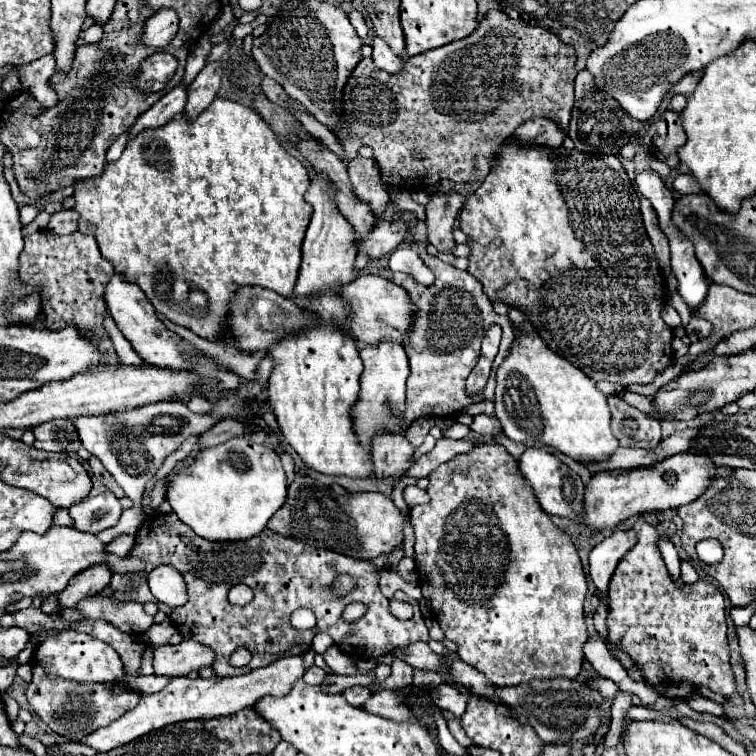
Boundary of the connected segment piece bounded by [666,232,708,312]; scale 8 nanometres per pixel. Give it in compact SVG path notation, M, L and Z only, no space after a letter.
M666 232L672 252L672 272L678 278L678 294L696 312L708 294L708 282L696 256L692 256L692 242L684 240L680 232Z

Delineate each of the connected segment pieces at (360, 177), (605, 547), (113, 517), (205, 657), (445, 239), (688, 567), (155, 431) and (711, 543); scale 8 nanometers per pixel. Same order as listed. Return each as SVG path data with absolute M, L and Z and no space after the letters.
M368 158L350 160L348 176L354 196L360 202L366 202L372 208L374 216L384 214L384 208L388 204L388 192L386 192L386 184L380 180L376 162Z
M616 530L590 552L590 576L600 592L608 590L608 582L620 558L636 544L634 530Z
M108 490L96 496L88 496L86 500L70 506L70 516L74 518L74 526L80 532L88 534L114 526L120 520L120 514L122 514L120 500Z
M182 640L176 646L158 646L154 650L154 674L158 676L186 676L192 670L212 668L216 652L204 644Z
M460 192L438 194L430 198L426 204L426 226L428 226L428 240L438 248L438 252L452 254L456 248L456 240L452 236L454 222L464 208L466 198Z
M682 562L682 576L684 584L696 584L700 578L698 578L698 572L694 570L694 566L690 562Z
M270 356L262 358L256 368L258 378L248 380L236 392L222 396L218 402L212 404L212 412L208 414L194 414L186 408L184 402L168 400L164 404L148 404L144 408L134 408L128 412L112 412L104 416L82 416L82 418L76 418L74 424L76 424L82 446L104 464L104 468L112 474L116 484L122 486L126 496L134 500L134 504L138 504L144 492L144 486L156 476L164 460L174 450L178 450L180 444L190 436L202 436L204 432L212 430L220 420L228 416L236 416L240 410L244 410L266 388L272 368L274 368L274 360Z
M702 540L696 544L696 554L704 564L718 564L724 558L722 544L718 540Z

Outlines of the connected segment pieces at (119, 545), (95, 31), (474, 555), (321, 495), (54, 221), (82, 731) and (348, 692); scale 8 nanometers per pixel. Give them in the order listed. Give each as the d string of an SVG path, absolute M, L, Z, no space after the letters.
M120 534L110 544L106 544L106 552L116 554L118 558L124 558L132 550L134 542L136 542L136 536L134 534Z
M94 24L90 28L80 30L80 40L84 40L84 42L96 42L96 40L100 40L100 36L102 36L102 26L100 24Z
M478 444L468 454L458 454L450 462L432 470L428 476L428 482L430 484L426 492L430 496L430 502L426 506L414 506L410 510L410 522L416 534L416 548L414 548L416 572L418 572L422 594L432 604L432 616L440 624L444 636L458 644L456 654L460 656L460 660L474 666L496 686L518 686L534 678L544 680L552 676L578 676L582 670L582 662L584 662L584 644L588 642L588 630L584 622L586 576L584 576L574 544L570 542L568 534L558 530L548 518L548 514L540 508L530 484L520 476L518 462L500 444Z
M296 474L288 488L286 504L272 516L268 528L284 538L300 540L308 546L334 550L352 558L374 560L380 554L402 546L404 516L388 496L378 492L358 492L338 496L330 486Z
M62 210L58 214L52 214L48 222L48 230L54 234L72 234L78 228L78 216L74 210Z
M32 664L32 670L34 678L26 690L30 708L48 728L68 740L78 740L96 728L108 726L124 712L134 708L140 700L138 694L122 684L72 684L72 680L56 680L52 676L44 676L44 668L40 668L40 664Z
M352 686L352 688L346 688L342 694L344 694L348 704L352 704L356 708L362 708L364 702L372 696L372 690L366 688L366 686Z

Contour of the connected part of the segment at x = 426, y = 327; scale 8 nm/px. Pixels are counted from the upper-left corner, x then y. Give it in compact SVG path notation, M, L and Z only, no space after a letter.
M428 252L420 254L424 264L432 268L436 280L432 286L422 286L414 282L412 276L394 272L392 282L402 286L410 302L416 306L412 312L412 330L406 334L404 340L404 350L410 360L410 376L408 376L408 390L406 390L406 412L400 420L400 426L406 430L416 418L430 416L430 418L446 418L446 416L456 416L462 412L466 406L474 404L466 394L464 382L470 370L478 364L480 356L480 344L482 338L486 336L486 330L498 322L502 328L502 342L500 342L500 352L498 360L494 364L494 370L490 374L488 386L482 392L482 400L494 402L494 388L496 388L496 370L508 356L512 342L514 342L514 332L510 326L510 320L498 316L492 308L492 302L488 296L484 296L480 282L468 274L456 270L452 264L442 262L436 256L430 256Z

